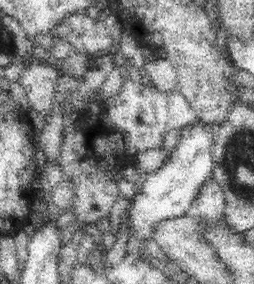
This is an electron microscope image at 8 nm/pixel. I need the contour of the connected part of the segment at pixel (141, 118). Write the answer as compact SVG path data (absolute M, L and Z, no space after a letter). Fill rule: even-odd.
M130 78L117 86L117 92L113 96L110 94L107 96L104 89L96 89L93 94L87 96L85 106L79 110L75 110L71 104L71 93L67 93L67 98L63 102L63 141L55 162L61 167L62 181L71 182L73 196L70 206L77 222L95 224L95 222L109 217L109 212L111 212L117 196L121 194L117 187L119 182L113 180L113 172L121 176L122 170L125 167L133 166L141 153L163 147L165 136L171 130L193 127L198 124L199 118L183 93L177 90L159 91L155 86L141 85Z

